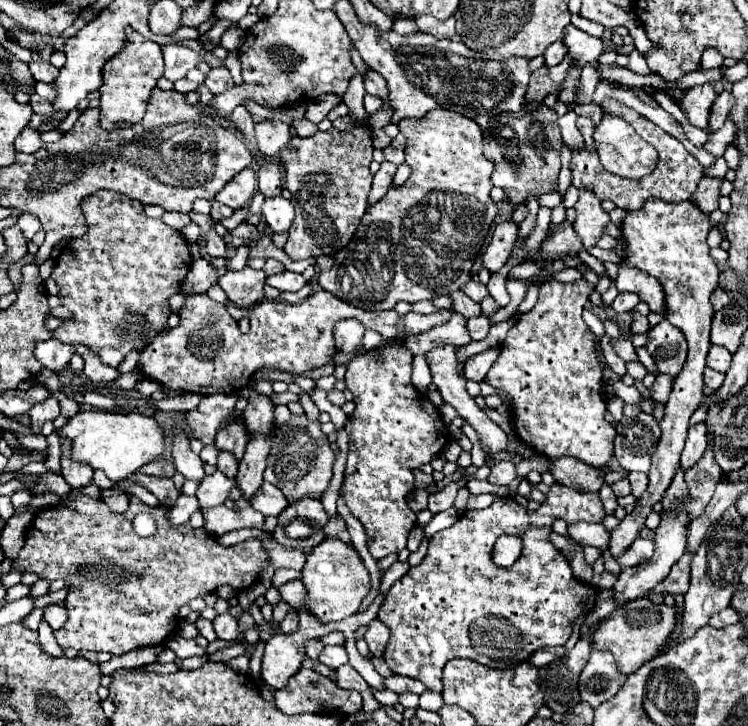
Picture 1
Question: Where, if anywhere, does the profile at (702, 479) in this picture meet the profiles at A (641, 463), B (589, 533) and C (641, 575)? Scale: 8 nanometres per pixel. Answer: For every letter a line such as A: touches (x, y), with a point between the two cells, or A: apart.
A: apart
B: apart
C: touches (689, 495)

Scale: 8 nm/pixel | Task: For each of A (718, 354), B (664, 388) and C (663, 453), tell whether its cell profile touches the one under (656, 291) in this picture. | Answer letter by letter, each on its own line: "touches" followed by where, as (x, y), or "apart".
A: apart
B: apart
C: touches (653, 277)

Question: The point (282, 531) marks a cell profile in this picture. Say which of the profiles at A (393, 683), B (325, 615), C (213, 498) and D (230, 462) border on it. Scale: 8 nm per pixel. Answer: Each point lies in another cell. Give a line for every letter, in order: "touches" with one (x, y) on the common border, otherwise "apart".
A: apart
B: touches (318, 543)
C: apart
D: apart

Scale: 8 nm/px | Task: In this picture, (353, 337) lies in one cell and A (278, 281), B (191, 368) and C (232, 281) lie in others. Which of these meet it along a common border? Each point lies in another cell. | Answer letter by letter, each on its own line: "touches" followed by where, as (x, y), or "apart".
A: apart
B: touches (338, 321)
C: apart

